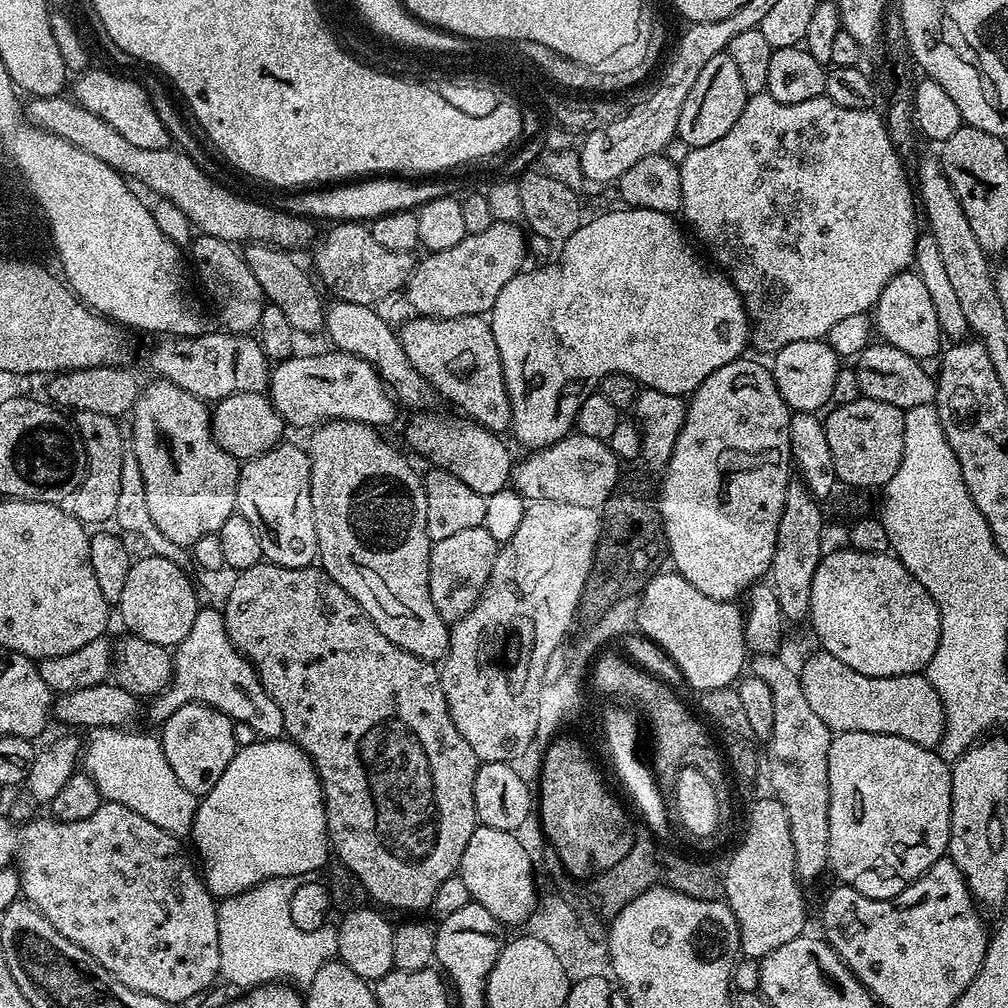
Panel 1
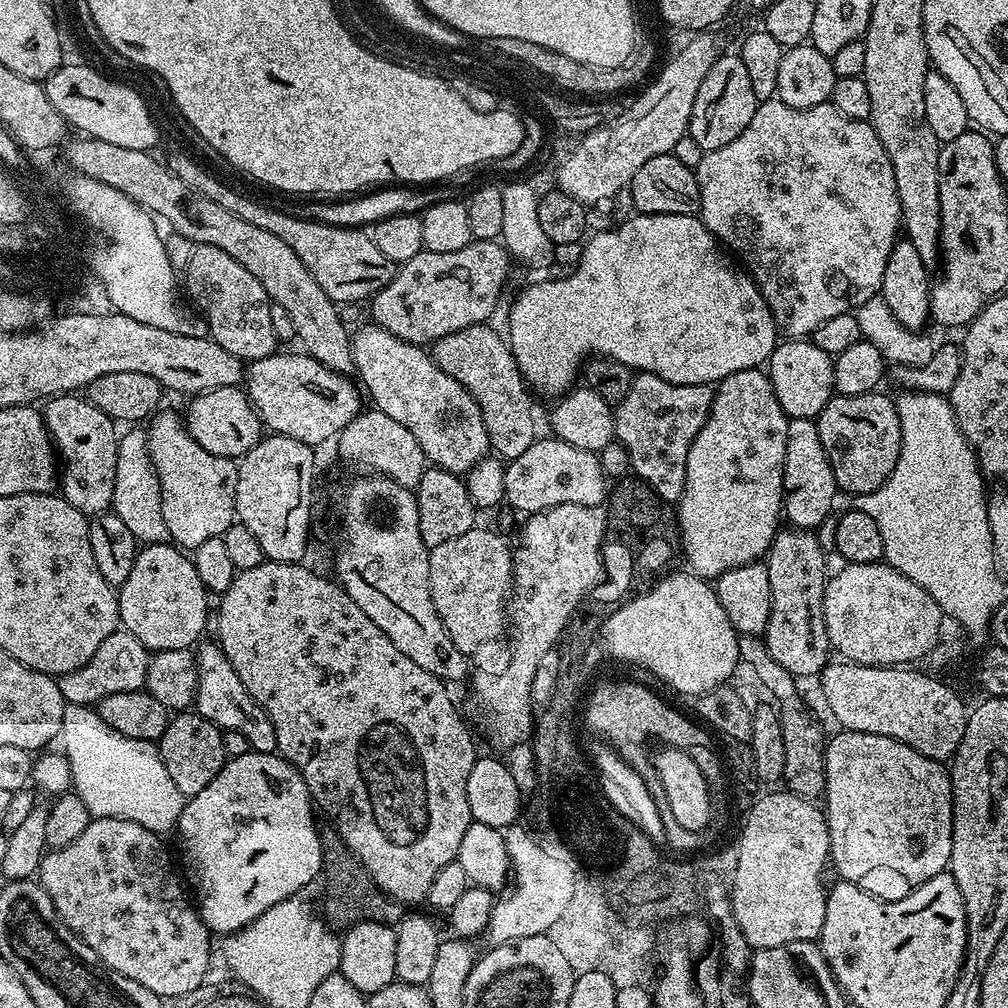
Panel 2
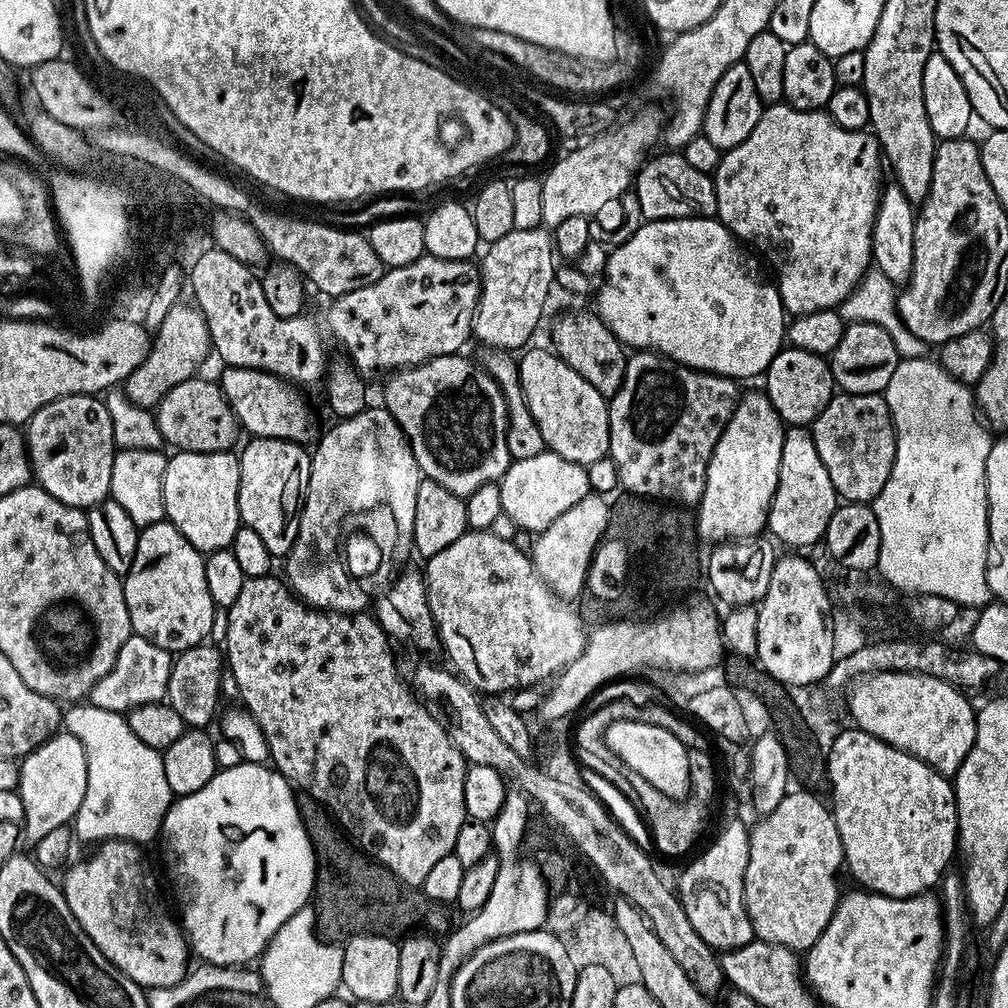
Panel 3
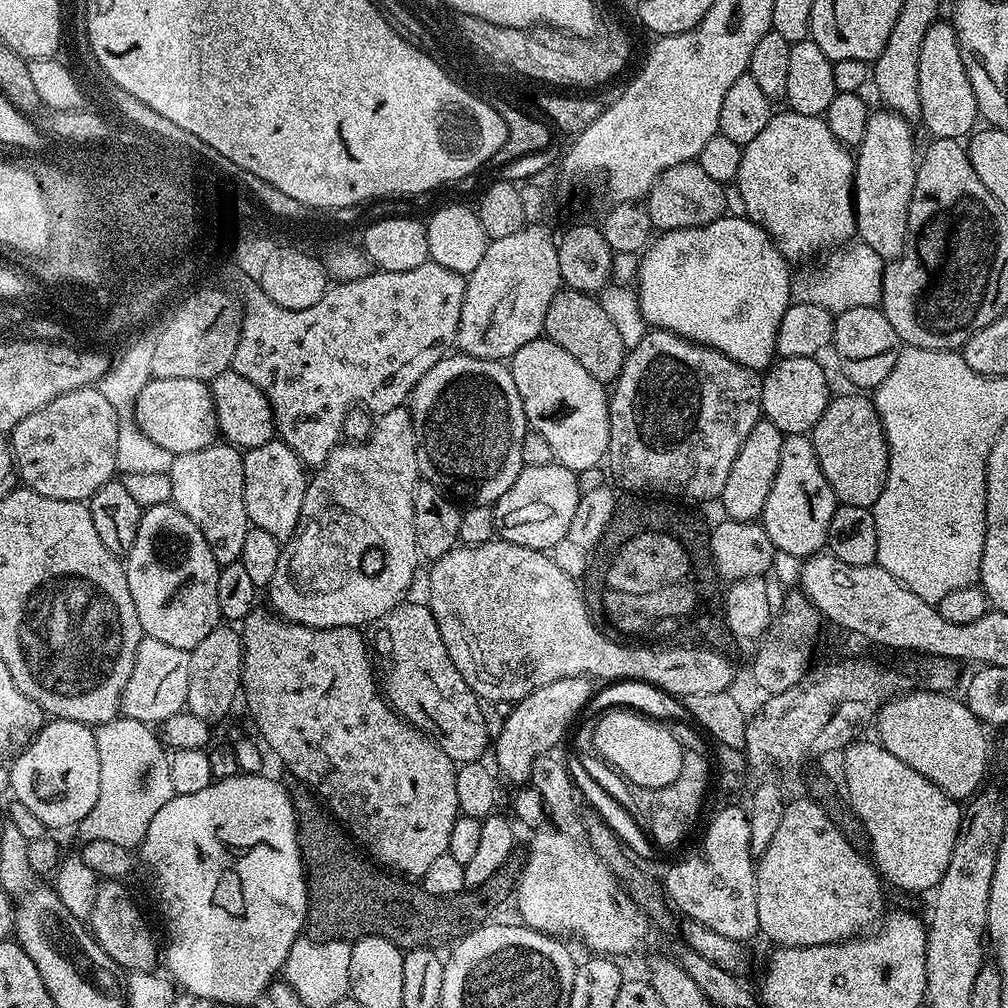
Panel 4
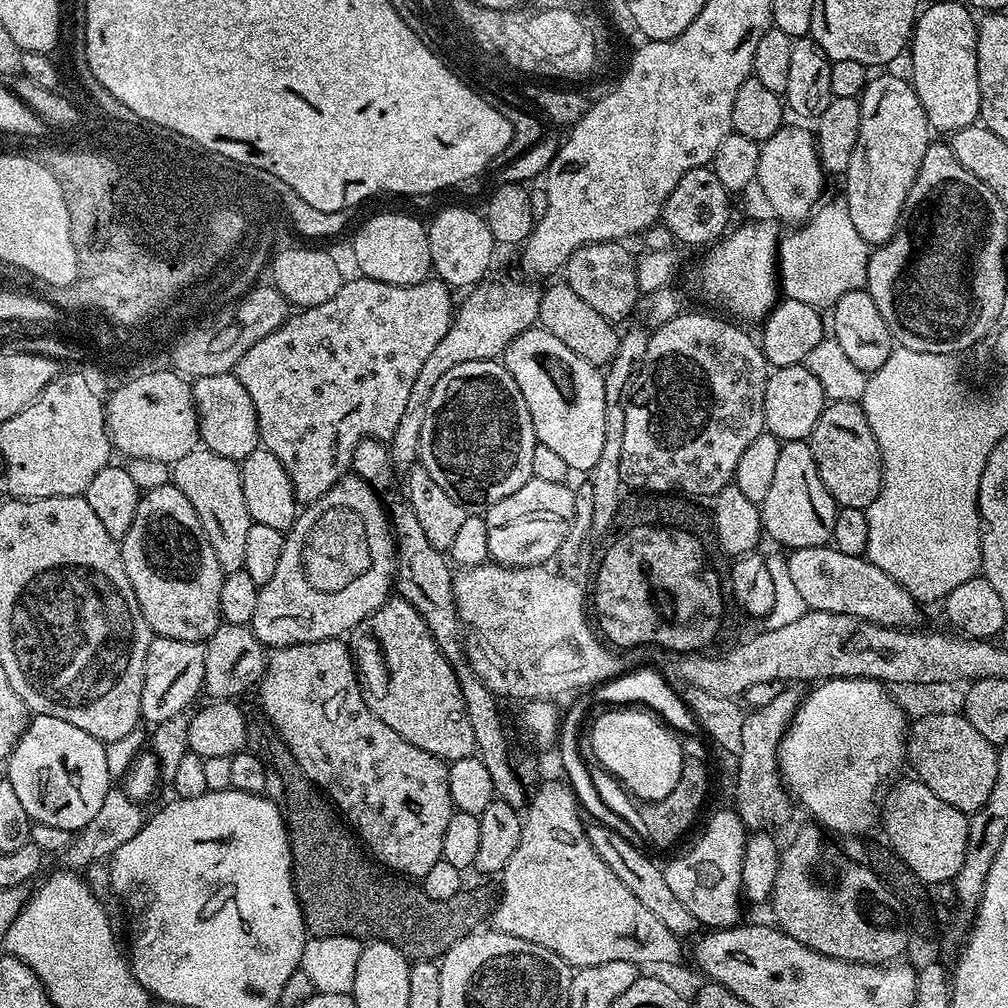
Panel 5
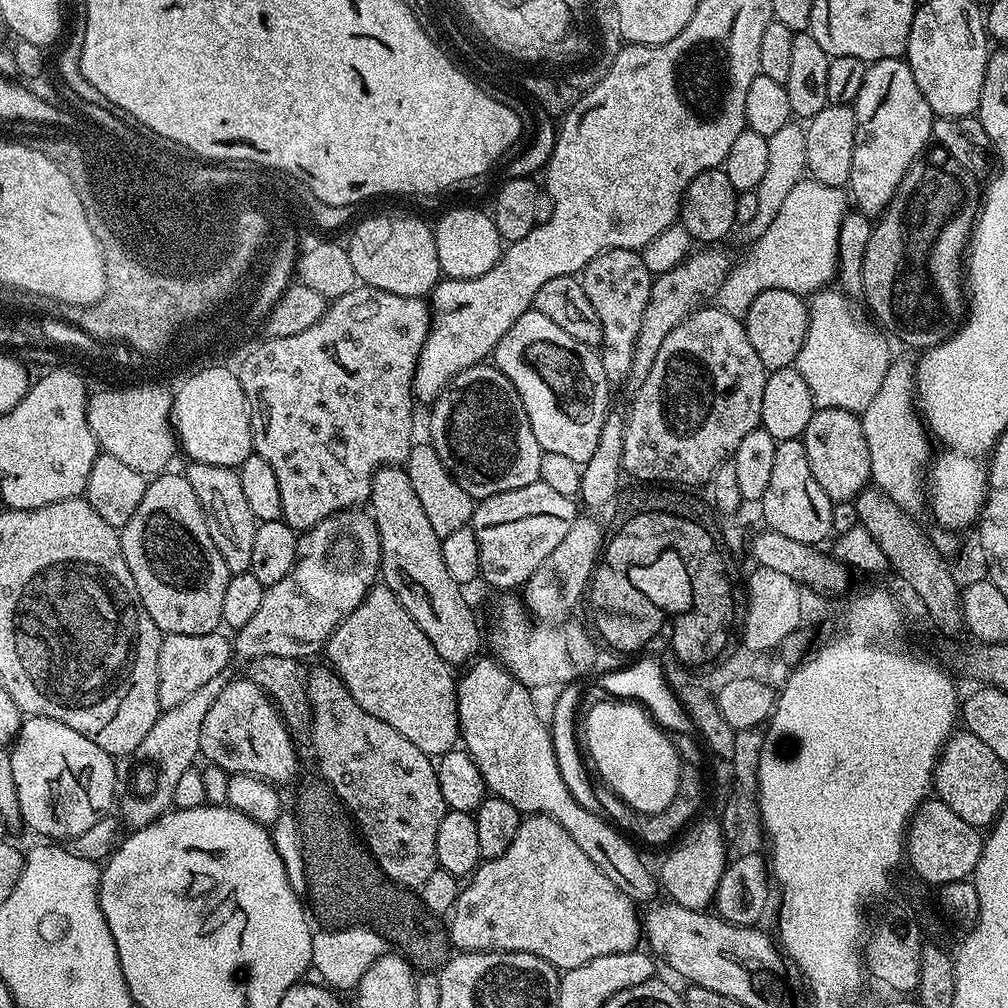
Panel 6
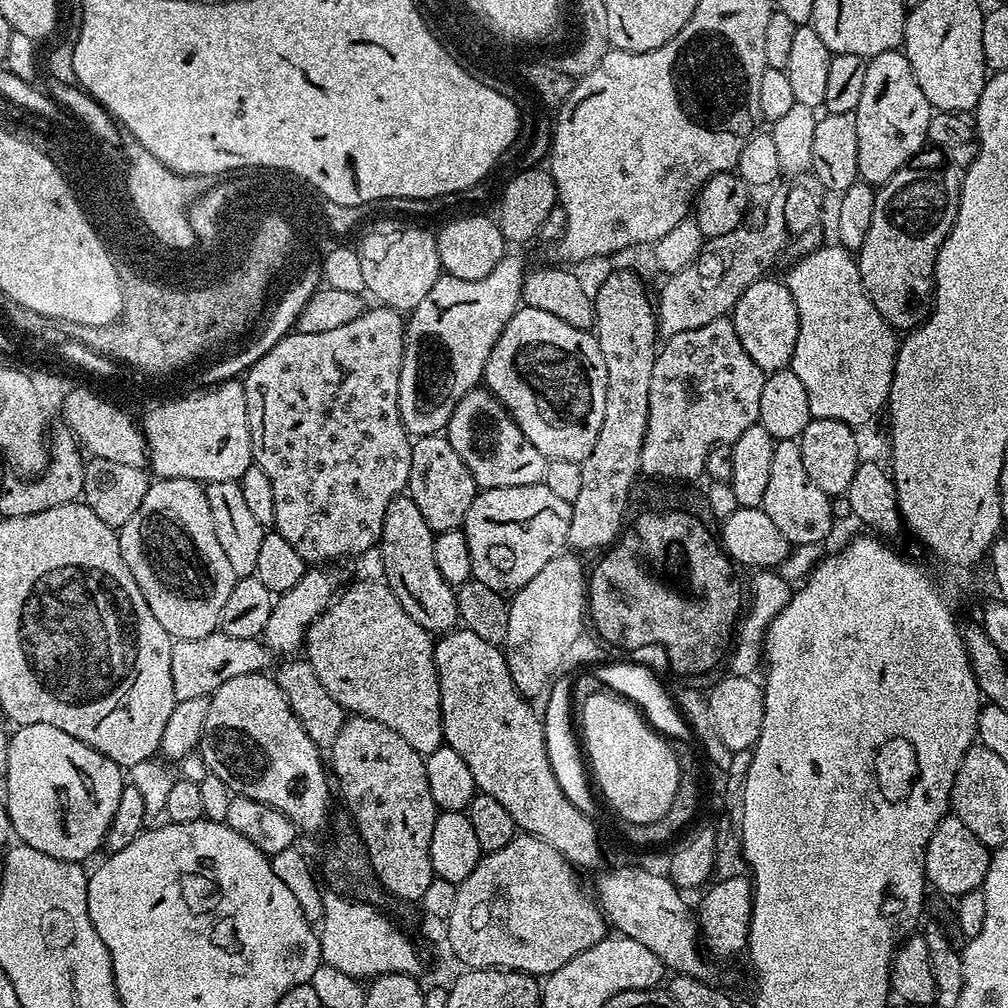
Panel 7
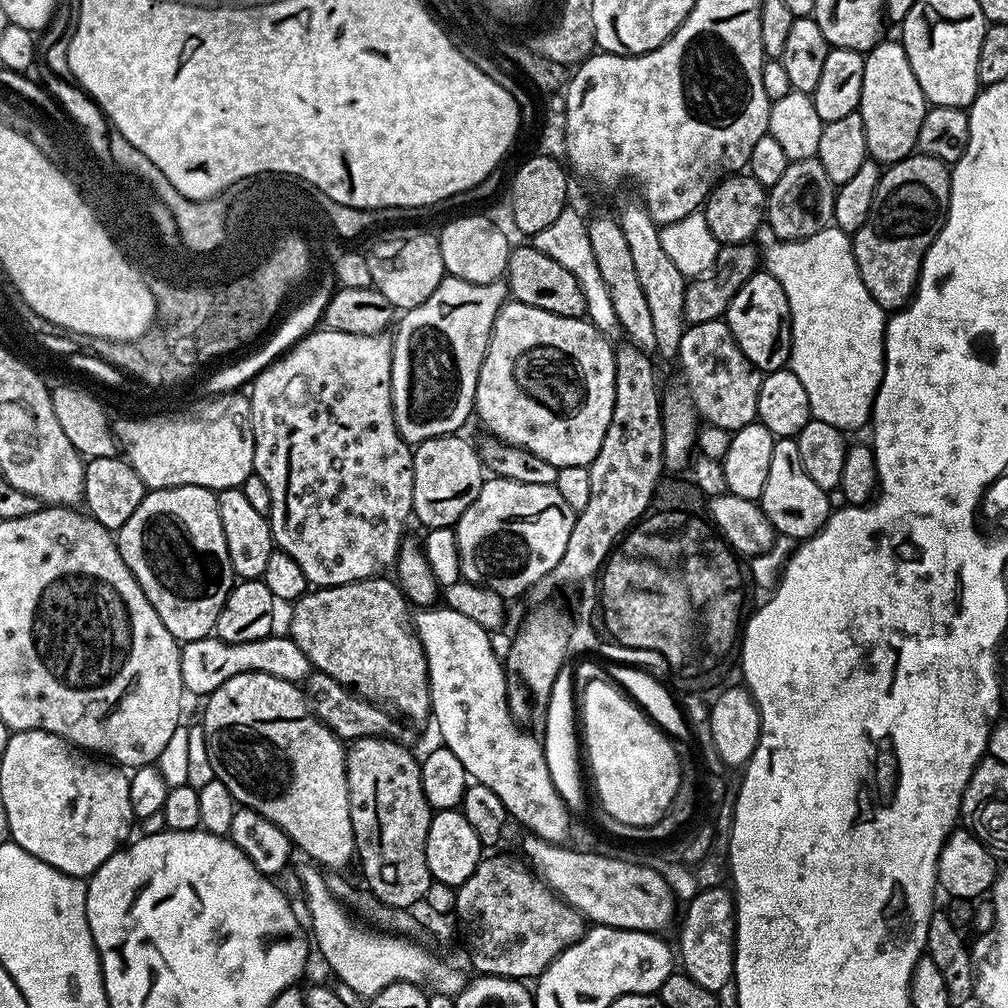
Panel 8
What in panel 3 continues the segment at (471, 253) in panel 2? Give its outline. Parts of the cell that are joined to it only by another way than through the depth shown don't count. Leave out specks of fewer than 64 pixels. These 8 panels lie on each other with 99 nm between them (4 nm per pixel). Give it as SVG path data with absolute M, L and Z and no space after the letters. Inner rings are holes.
M426 254L410 262L410 266L387 269L373 285L335 297L329 303L328 328L361 374L379 368L412 368L439 356L455 356L463 349L460 347L472 336L472 319L479 300L480 269L472 260L447 260Z

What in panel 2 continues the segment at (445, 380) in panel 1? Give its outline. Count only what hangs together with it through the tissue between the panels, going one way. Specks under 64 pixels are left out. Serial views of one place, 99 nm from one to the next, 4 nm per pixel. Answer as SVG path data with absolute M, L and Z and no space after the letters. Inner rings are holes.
M485 322L466 326L454 334L446 334L431 345L430 355L443 372L450 374L478 402L482 410L482 420L486 422L488 442L491 451L505 461L526 454L530 446L538 439L536 416L532 413L533 393L528 381L520 373L518 362L512 353L512 346L503 335Z

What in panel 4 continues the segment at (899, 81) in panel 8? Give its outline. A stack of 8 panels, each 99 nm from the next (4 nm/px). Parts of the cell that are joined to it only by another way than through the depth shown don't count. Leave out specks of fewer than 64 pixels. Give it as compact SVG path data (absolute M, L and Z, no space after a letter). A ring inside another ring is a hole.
M873 111L866 122L866 134L855 149L856 236L887 262L896 260L908 243L908 211L914 194L918 148L912 137L913 125L899 112Z

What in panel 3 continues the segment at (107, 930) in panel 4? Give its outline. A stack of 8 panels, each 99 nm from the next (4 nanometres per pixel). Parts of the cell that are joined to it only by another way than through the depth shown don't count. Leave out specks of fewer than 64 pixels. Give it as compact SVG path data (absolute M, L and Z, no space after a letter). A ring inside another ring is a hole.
M105 840L95 845L96 852L89 854L85 860L69 863L63 869L62 891L70 906L70 914L78 918L78 926L86 930L90 942L102 950L102 954L115 968L122 970L126 978L145 990L169 988L187 974L190 961L190 945L184 929L168 913L166 905L160 901L160 892L156 889L156 880L148 869L148 860L144 857L145 849L130 840Z

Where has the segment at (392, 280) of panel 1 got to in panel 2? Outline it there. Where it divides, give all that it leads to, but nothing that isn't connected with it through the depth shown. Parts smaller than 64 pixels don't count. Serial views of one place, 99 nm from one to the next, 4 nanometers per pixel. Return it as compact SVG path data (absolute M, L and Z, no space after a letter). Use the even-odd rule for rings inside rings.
M186 157L182 178L189 191L202 194L218 206L225 207L230 213L254 226L267 230L290 246L294 254L302 259L302 264L314 275L318 286L326 296L339 305L367 301L379 293L395 276L396 265L386 258L374 245L371 235L363 229L343 228L340 225L323 224L320 221L302 219L298 214L284 214L270 208L228 186L219 175L212 173L205 165L193 157Z

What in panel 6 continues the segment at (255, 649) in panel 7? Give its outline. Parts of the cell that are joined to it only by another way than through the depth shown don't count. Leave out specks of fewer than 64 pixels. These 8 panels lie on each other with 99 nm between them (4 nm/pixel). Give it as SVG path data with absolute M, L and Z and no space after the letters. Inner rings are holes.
M219 631L210 634L186 635L168 634L161 637L158 656L158 698L161 709L177 706L190 697L210 678L223 673L228 667L228 659L233 659L234 644L220 636Z

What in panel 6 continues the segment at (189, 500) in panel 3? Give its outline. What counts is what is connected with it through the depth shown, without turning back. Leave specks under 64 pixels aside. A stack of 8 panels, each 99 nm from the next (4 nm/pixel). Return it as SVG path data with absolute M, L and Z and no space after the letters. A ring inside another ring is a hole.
M195 462L187 466L188 481L194 494L198 494L198 502L204 515L208 517L210 538L214 538L214 546L218 546L222 562L226 562L229 573L233 576L247 572L254 551L254 530L258 522L254 514L250 514L250 505L246 503L246 493L242 490L239 471L226 466L210 466Z

